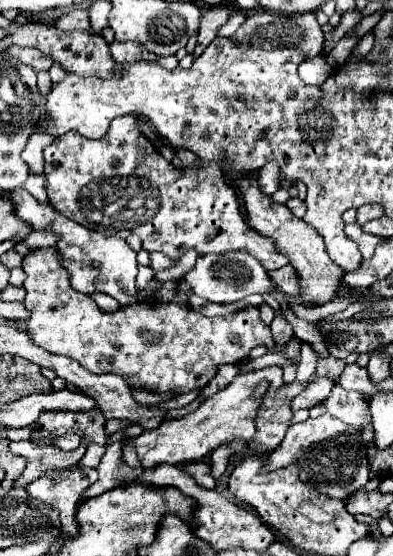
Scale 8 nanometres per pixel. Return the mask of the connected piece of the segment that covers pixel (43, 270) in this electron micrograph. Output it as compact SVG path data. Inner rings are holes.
M42 247L42 249L30 251L24 257L22 269L26 273L24 303L26 303L26 309L30 309L32 313L30 319L26 319L24 323L28 325L28 333L32 341L50 353L68 355L70 359L78 361L90 373L120 375L132 389L144 389L148 393L158 393L158 395L166 395L166 393L186 395L190 391L202 389L216 375L218 365L242 363L248 359L250 349L258 345L266 347L270 353L278 353L290 359L300 355L302 343L298 341L298 337L292 335L288 343L278 345L272 337L270 325L266 325L260 319L258 307L246 307L226 317L204 317L204 315L194 313L188 307L186 295L190 293L190 287L186 283L178 283L178 289L176 289L178 295L170 303L164 303L160 299L148 299L148 303L138 301L130 307L122 307L116 313L102 313L98 305L90 299L90 295L78 293L76 289L70 287L70 275L66 275L66 269L60 265L60 257L54 247Z

